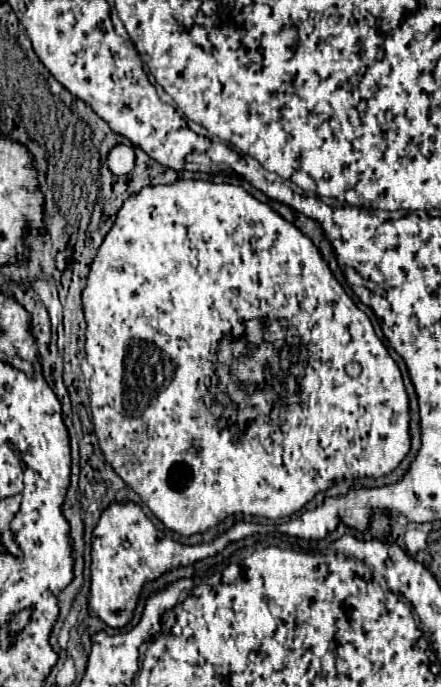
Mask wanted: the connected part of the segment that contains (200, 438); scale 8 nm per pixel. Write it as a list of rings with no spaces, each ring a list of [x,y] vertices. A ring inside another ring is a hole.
[[[179,179],[173,185],[143,187],[137,195],[129,197],[123,203],[123,209],[117,213],[115,229],[111,229],[111,233],[105,237],[95,261],[91,263],[87,287],[83,289],[83,309],[87,319],[85,351],[87,361],[95,369],[89,387],[93,415],[91,419],[99,439],[99,447],[115,473],[135,493],[141,495],[151,513],[171,531],[177,531],[181,535],[203,533],[227,515],[235,513],[259,515],[267,519],[289,517],[297,513],[307,501],[311,501],[315,493],[325,491],[335,479],[351,479],[357,475],[381,477],[385,473],[391,473],[409,451],[409,397],[405,393],[399,367],[387,353],[381,339],[375,335],[369,317],[349,299],[345,289],[337,283],[329,265],[323,261],[311,239],[305,237],[293,223],[277,215],[269,205],[251,197],[243,187]],[[249,331],[261,333],[261,347],[249,347],[249,357],[235,357],[231,365],[235,375],[247,383],[245,397],[239,403],[209,397],[209,385],[217,385],[217,343],[225,337],[243,339],[243,335],[247,335]],[[265,361],[269,363],[267,369],[263,367]],[[351,361],[357,361],[361,365],[359,377],[347,375],[345,367]],[[253,383],[259,383],[261,391],[257,391]]]

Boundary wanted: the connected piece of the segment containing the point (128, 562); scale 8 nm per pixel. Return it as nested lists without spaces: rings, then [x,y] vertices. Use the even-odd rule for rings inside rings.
[[[115,501],[103,509],[91,535],[91,587],[87,595],[89,611],[95,613],[109,627],[125,627],[127,621],[133,617],[137,595],[145,581],[151,581],[173,567],[191,565],[199,559],[211,557],[219,553],[229,541],[259,533],[263,534],[263,524],[237,521],[209,543],[183,545],[161,533],[149,521],[143,509],[133,501]]]

